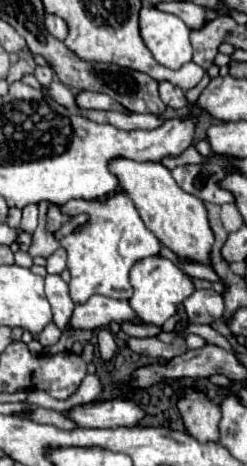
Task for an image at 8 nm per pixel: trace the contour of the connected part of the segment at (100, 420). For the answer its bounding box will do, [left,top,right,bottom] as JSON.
[67,399,143,427]

